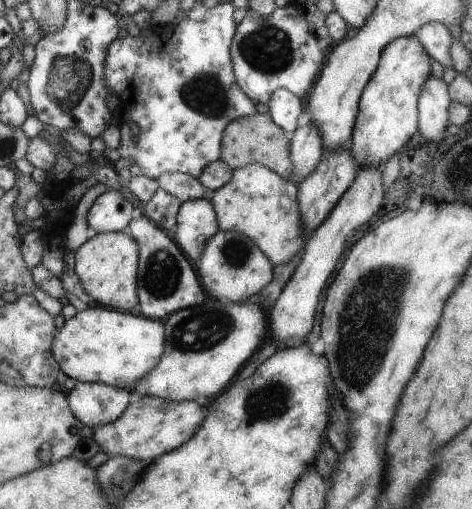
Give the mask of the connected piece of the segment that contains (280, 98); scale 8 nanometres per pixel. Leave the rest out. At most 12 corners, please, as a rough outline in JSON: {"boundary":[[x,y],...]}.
{"boundary":[[278,88],[268,102],[270,115],[292,133],[305,119],[306,103]]}

